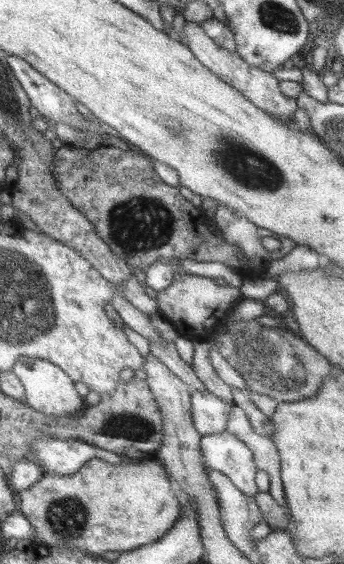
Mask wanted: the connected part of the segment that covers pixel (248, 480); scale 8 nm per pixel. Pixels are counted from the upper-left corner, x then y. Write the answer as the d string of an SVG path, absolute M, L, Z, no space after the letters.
M228 432L203 436L200 442L206 466L225 474L247 496L255 497L259 487L255 483L258 470L253 453L235 434Z

